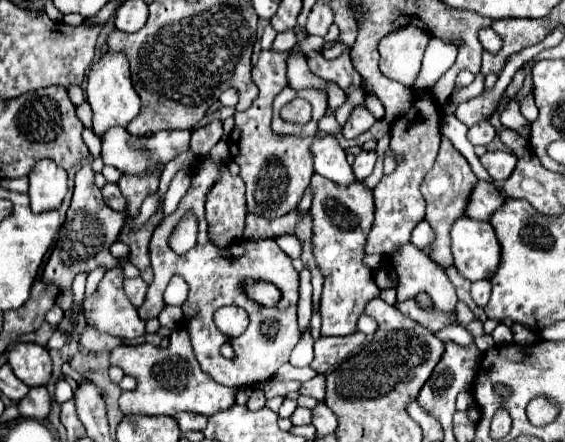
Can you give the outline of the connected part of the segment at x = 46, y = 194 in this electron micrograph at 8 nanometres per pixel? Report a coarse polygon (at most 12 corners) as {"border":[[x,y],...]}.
{"border":[[39,161],[29,173],[33,213],[59,209],[67,171]]}

